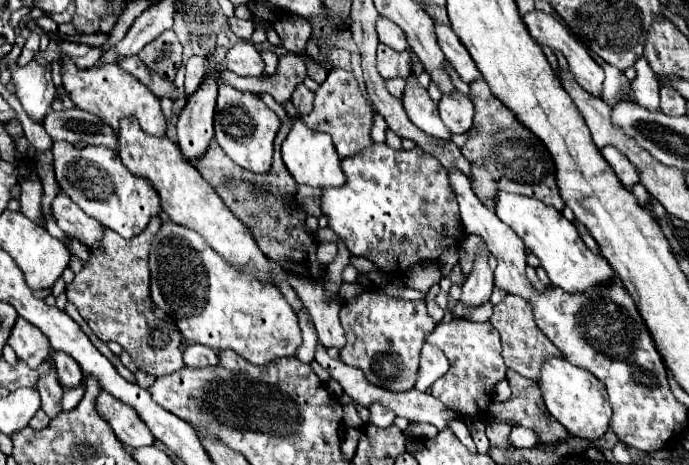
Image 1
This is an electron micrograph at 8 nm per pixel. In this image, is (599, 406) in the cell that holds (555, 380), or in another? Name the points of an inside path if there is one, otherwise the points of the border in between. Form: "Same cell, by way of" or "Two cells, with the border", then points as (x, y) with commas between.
Same cell, by way of (557, 378)

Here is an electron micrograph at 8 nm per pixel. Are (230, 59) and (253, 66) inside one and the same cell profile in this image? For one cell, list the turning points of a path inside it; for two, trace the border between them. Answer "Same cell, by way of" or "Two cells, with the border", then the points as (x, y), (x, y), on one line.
Same cell, by way of (249, 60)

